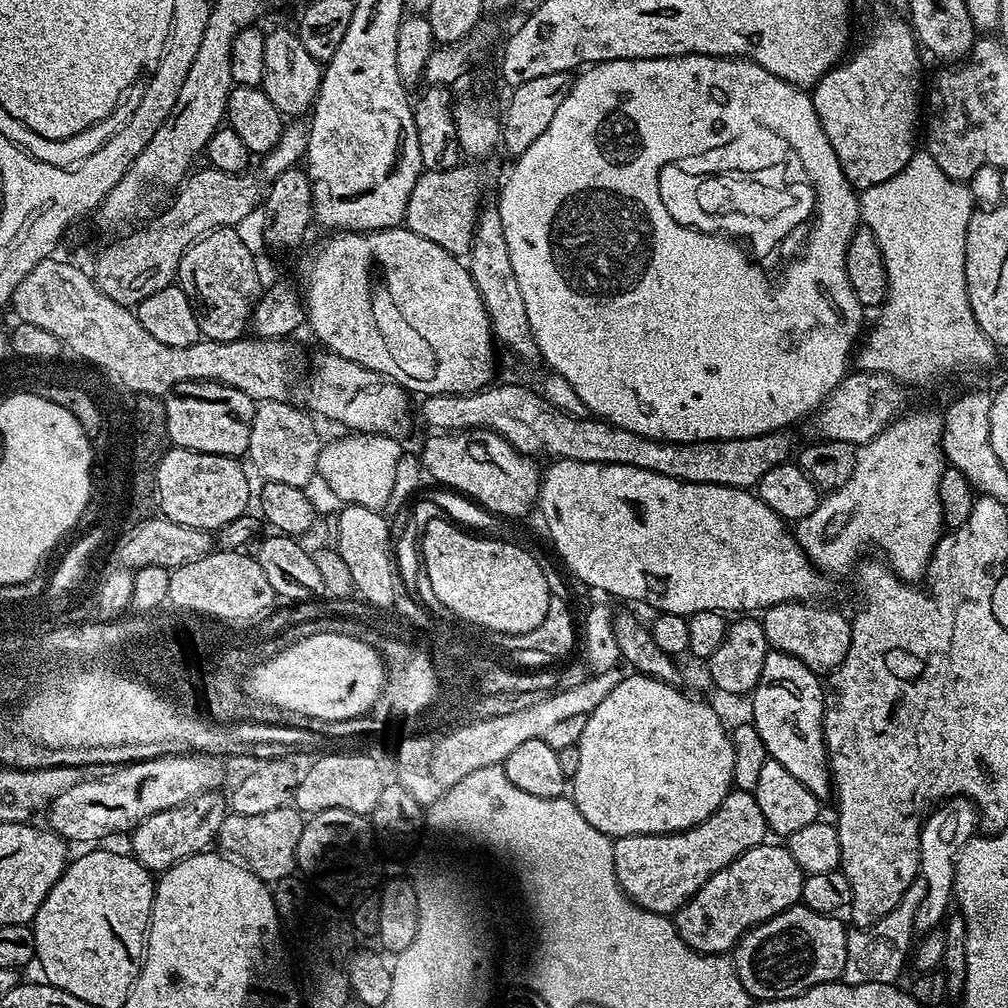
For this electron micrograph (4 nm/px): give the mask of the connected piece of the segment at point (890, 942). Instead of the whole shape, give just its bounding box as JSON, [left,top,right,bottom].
[842,879,924,984]

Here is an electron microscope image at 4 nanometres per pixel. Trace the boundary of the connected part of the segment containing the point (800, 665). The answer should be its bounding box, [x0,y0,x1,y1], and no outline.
[750,650,834,798]

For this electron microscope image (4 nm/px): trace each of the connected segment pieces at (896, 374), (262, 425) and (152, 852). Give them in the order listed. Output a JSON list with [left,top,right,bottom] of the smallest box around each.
[[859,150,998,386],[246,400,322,489],[130,794,221,874]]

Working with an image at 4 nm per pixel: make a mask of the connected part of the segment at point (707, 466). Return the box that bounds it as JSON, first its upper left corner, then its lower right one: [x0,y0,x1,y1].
[419,384,792,489]

